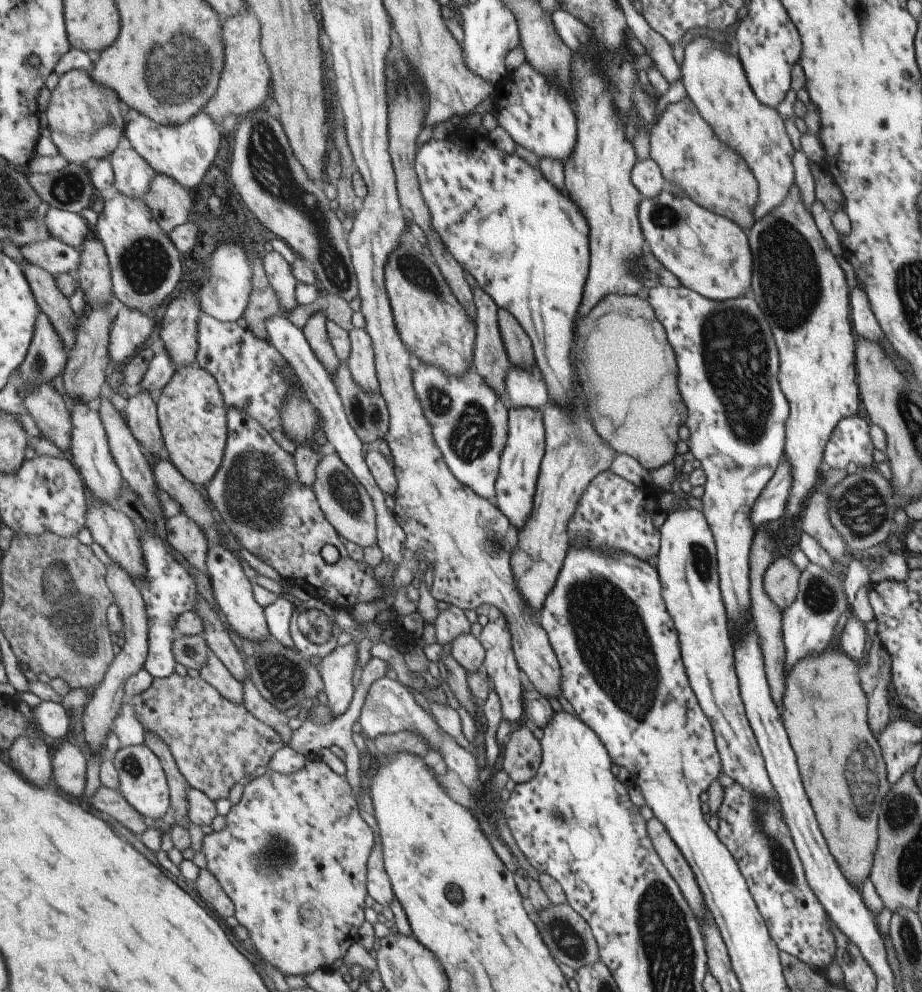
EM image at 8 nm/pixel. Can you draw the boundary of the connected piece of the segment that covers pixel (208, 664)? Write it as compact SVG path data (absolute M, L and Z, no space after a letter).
M211 652L198 672L203 682L209 684L224 700L233 705L243 703L242 684L231 677L230 672Z

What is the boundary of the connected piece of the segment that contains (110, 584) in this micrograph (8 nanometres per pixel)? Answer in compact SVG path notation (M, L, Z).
M109 562L107 566L104 566L104 570L106 588L110 591L112 604L117 606L122 619L123 629L121 634L123 634L125 642L123 642L119 654L112 659L105 675L102 677L101 683L93 690L92 695L82 710L83 742L87 744L90 754L98 750L101 744L105 744L109 725L116 718L122 706L121 699L124 697L125 682L143 667L148 644L148 627L146 626L144 603L135 582L115 562Z

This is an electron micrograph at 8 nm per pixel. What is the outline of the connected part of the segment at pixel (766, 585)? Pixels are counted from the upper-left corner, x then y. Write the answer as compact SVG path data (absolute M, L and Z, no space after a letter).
M786 556L773 560L762 577L762 590L781 614L795 600L798 592L797 571Z

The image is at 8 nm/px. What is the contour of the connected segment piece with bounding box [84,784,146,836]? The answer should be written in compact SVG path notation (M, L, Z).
M100 784L91 799L84 803L89 803L97 812L107 814L137 836L146 830L144 819L137 815L137 812L134 812L129 804L125 803L121 794L115 789L109 789Z

